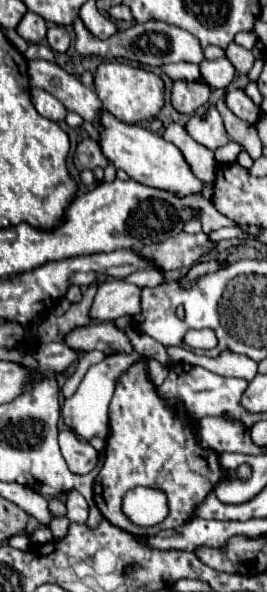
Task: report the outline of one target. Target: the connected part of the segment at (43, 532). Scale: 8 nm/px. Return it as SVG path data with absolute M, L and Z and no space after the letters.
M39 525L39 527L29 535L29 539L31 539L33 545L41 545L41 543L49 543L49 541L53 541L53 533L51 533L49 527Z

